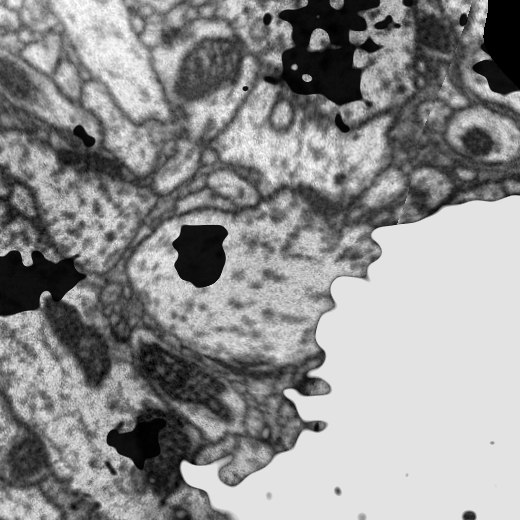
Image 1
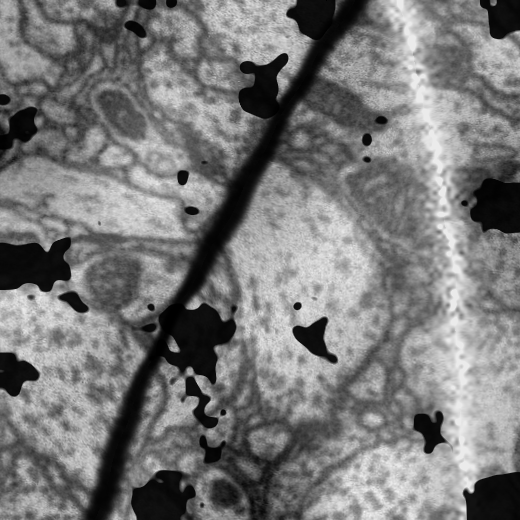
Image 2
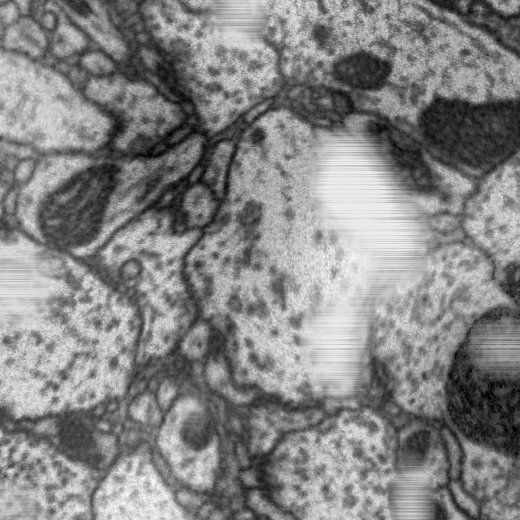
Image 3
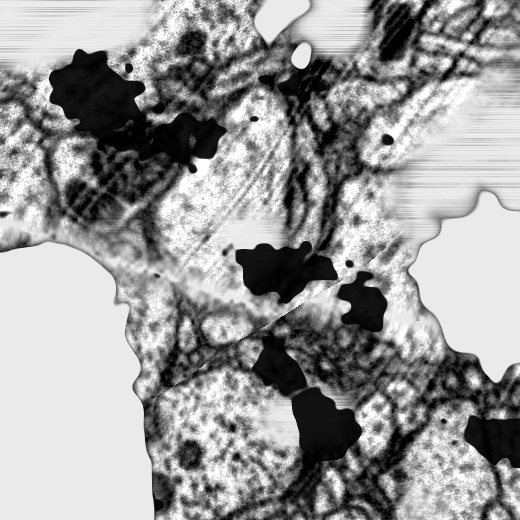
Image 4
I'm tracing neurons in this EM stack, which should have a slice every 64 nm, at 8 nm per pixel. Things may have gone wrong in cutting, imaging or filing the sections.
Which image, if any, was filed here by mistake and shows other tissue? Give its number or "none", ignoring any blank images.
none

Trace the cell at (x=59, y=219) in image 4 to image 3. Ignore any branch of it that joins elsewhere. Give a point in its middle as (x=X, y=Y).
(x=447, y=223)

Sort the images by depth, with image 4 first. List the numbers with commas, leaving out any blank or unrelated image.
4, 2, 1, 3

